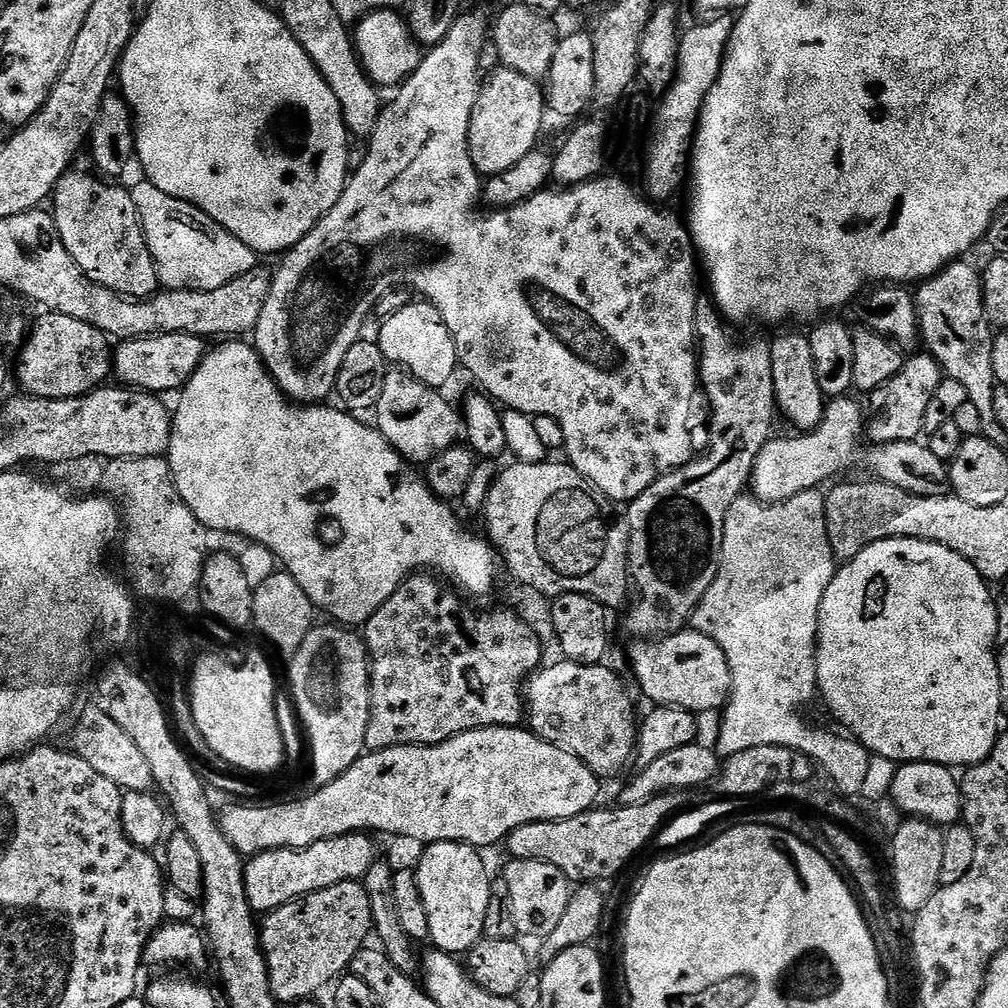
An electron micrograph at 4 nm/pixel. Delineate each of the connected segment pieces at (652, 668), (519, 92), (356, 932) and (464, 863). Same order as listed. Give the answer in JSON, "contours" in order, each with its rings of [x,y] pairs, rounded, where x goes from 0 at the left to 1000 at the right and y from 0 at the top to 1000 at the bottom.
{"contours":[[[[689,625],[670,627],[667,631],[639,633],[623,647],[627,667],[642,696],[656,702],[676,702],[682,706],[713,707],[726,689],[724,657],[708,633]]],[[[497,66],[479,80],[466,117],[464,148],[468,164],[477,176],[498,173],[517,157],[522,157],[533,144],[536,126],[542,115],[542,91],[533,80],[510,69]]],[[[356,873],[335,875],[331,879],[323,879],[323,883],[315,883],[298,893],[282,897],[274,904],[265,906],[257,914],[256,920],[258,938],[262,941],[262,949],[266,955],[266,973],[279,997],[306,992],[313,984],[319,983],[325,975],[326,979],[336,972],[348,961],[351,946],[355,946],[355,942],[366,936],[371,925],[367,891]]],[[[438,835],[427,837],[420,842],[417,858],[412,858],[411,864],[415,871],[415,881],[419,883],[419,899],[423,899],[423,912],[427,914],[425,933],[430,941],[449,946],[463,946],[480,929],[482,919],[482,903],[486,899],[488,873],[484,869],[484,861],[475,844],[466,837],[451,837]]]]}

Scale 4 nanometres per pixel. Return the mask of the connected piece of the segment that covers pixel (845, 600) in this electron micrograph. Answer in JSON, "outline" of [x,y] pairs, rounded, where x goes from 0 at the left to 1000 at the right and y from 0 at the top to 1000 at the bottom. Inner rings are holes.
{"outline":[[[883,534],[875,538],[867,538],[863,542],[859,542],[859,546],[855,546],[855,550],[851,550],[843,557],[834,559],[829,565],[829,572],[823,577],[823,581],[819,581],[819,589],[815,589],[815,601],[812,605],[812,629],[810,630],[810,681],[812,684],[813,693],[817,693],[819,701],[825,705],[825,710],[834,718],[832,721],[838,727],[844,728],[856,742],[861,743],[866,751],[877,754],[889,754],[893,758],[907,756],[927,756],[937,758],[938,761],[945,764],[956,764],[965,758],[974,756],[986,744],[988,734],[994,728],[992,722],[992,713],[994,707],[994,685],[992,684],[992,674],[990,673],[990,634],[988,630],[992,627],[992,607],[988,604],[988,595],[984,592],[981,576],[976,574],[974,569],[970,569],[970,565],[966,565],[966,562],[962,558],[958,558],[958,554],[954,554],[954,550],[946,550],[946,546],[942,546],[938,542],[931,542],[927,538],[919,538],[918,536],[908,536],[907,534]]]}

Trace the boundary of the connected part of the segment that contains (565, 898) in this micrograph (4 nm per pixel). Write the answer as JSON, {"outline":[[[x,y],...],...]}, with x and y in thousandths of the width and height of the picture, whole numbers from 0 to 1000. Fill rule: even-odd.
{"outline":[[[505,852],[498,865],[502,880],[508,892],[510,919],[517,930],[533,929],[539,931],[550,927],[554,915],[562,905],[569,884],[567,874],[554,863],[554,859],[546,859],[541,853],[510,853]]]}

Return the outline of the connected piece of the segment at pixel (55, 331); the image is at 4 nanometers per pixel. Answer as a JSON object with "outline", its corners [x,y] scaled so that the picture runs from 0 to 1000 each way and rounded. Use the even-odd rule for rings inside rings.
{"outline":[[[45,309],[43,313],[33,325],[31,322],[19,346],[20,358],[14,361],[19,388],[46,397],[72,397],[100,384],[113,369],[113,345],[108,334],[89,319],[69,315],[69,312]]]}

